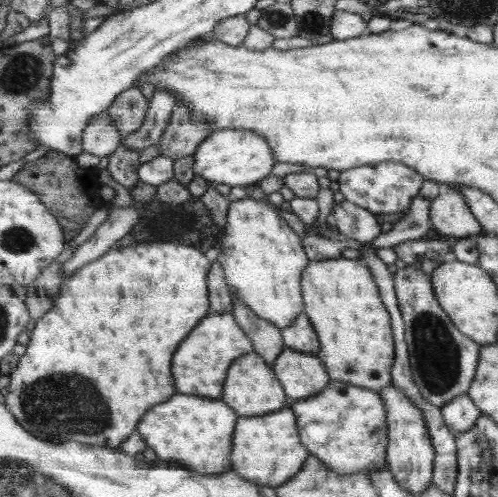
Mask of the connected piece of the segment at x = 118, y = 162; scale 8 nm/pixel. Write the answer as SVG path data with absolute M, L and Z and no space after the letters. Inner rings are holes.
M122 146L110 157L109 170L112 177L130 191L140 181L142 151Z

